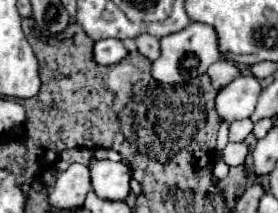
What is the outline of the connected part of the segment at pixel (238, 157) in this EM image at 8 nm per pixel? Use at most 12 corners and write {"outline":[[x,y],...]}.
{"outline":[[227,143],[215,151],[215,161],[229,167],[245,163],[249,149],[243,143]]}

